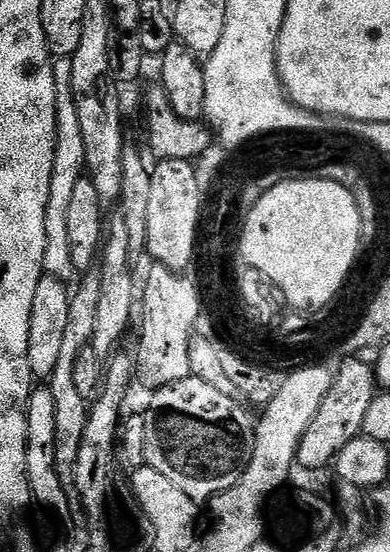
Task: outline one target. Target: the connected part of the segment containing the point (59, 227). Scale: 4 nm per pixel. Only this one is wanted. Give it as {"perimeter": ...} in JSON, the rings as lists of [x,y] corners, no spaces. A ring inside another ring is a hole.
{"perimeter":[[[69,57],[54,59],[56,77],[56,105],[58,106],[58,132],[56,133],[56,161],[52,167],[52,189],[48,193],[48,213],[46,214],[46,249],[44,251],[45,274],[63,281],[79,274],[72,261],[72,244],[68,239],[68,209],[76,181],[84,177],[86,154],[84,136],[80,130],[80,116],[76,113],[76,97],[72,97],[72,61]]]}

